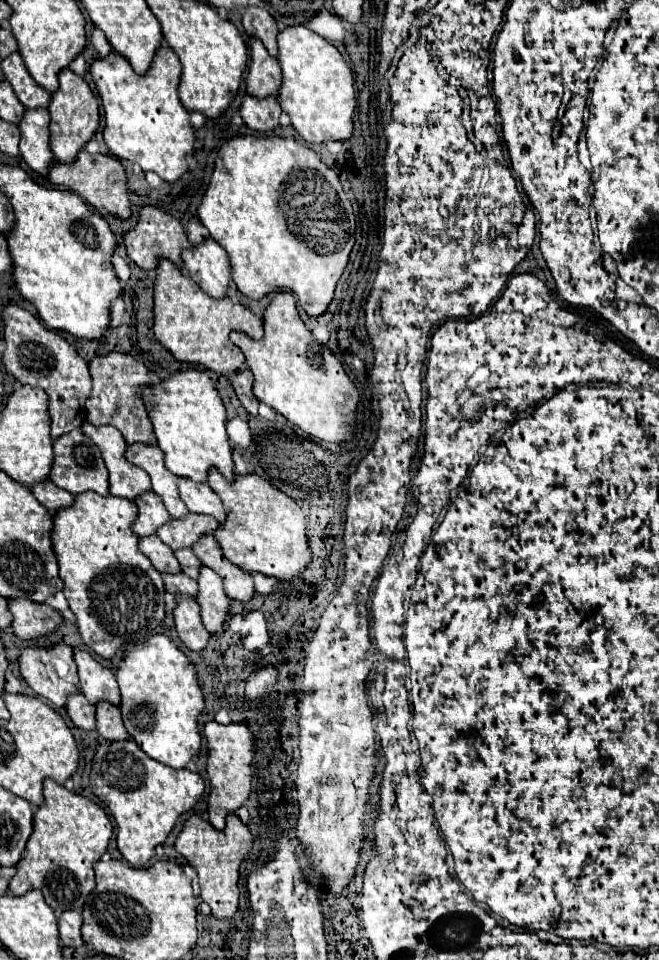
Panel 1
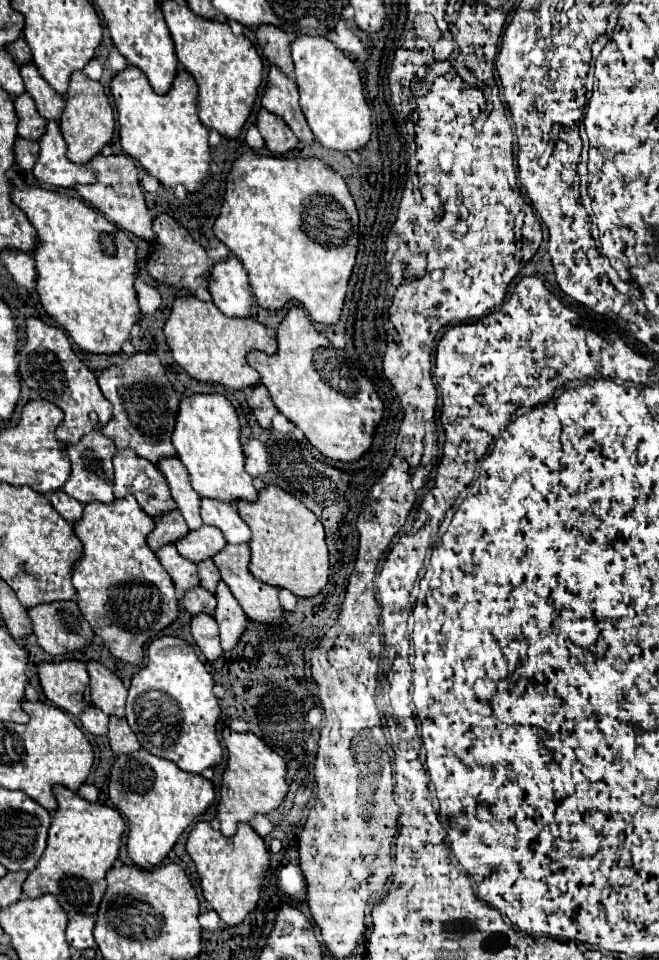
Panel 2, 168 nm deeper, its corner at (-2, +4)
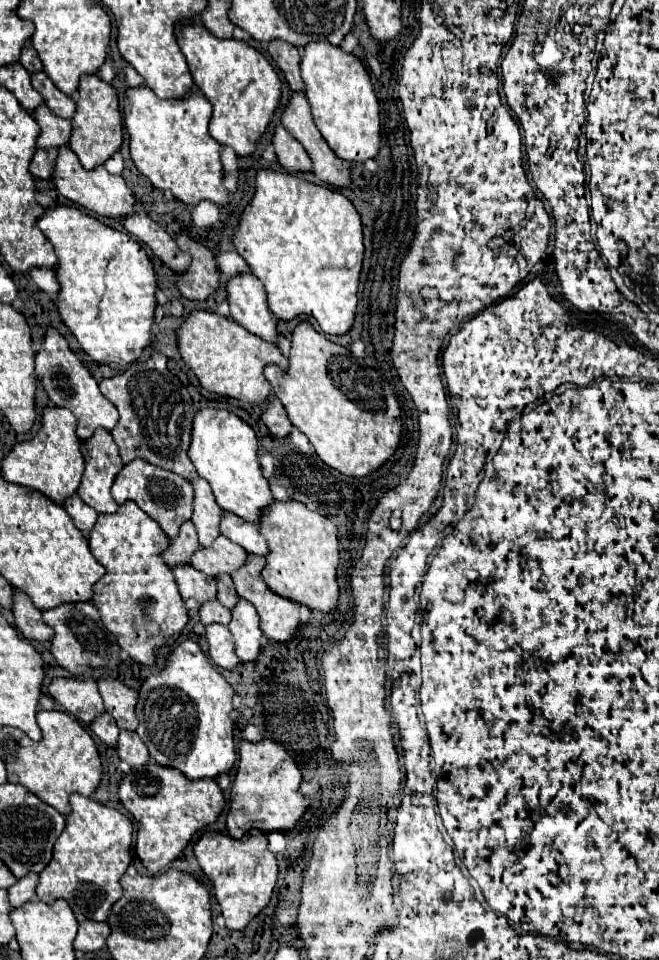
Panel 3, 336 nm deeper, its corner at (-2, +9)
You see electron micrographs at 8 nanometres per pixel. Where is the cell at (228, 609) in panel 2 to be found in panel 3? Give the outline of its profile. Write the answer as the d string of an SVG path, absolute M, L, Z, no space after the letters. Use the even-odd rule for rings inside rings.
M238 598L236 606L232 608L232 620L228 624L228 630L234 636L236 656L244 662L256 660L256 656L264 644L264 636L258 626L256 608L248 600Z

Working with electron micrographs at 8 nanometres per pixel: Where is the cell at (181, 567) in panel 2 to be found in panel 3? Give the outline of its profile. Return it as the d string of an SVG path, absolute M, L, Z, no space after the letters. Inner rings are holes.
M178 564L172 566L180 596L194 598L198 604L204 604L206 600L216 596L216 582L210 576L204 576L204 572L192 568L190 564Z

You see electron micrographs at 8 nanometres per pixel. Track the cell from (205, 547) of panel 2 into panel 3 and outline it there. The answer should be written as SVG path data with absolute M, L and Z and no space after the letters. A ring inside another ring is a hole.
M218 536L210 544L210 548L200 548L190 556L190 564L212 578L222 572L226 574L234 572L236 568L242 566L244 560L246 560L244 548L232 544L226 536Z

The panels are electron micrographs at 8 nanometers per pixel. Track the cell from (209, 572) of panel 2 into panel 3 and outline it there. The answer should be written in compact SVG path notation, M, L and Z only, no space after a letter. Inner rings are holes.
M228 574L216 576L216 584L218 584L218 594L216 594L216 598L218 598L226 608L232 608L232 606L236 604L236 590L234 590L232 578L230 578Z

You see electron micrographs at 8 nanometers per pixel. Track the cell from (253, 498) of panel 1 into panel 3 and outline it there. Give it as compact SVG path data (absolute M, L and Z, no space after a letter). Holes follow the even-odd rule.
M274 500L258 520L258 530L268 542L268 556L262 568L262 578L276 594L286 596L310 610L330 612L338 604L338 530L326 516L308 510L298 500Z

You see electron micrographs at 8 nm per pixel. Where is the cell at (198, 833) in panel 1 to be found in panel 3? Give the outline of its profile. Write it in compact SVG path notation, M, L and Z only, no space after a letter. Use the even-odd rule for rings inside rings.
M204 832L194 842L194 856L212 882L214 896L226 920L226 928L244 930L246 924L268 904L276 886L278 864L276 856L268 850L266 836L262 832L248 832L248 836L234 840L228 834Z

